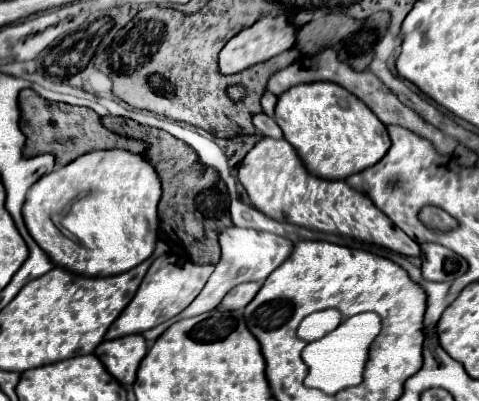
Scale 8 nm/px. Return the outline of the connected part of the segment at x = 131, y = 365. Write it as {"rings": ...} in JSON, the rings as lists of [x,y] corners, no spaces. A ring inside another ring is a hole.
{"rings":[[[126,335],[112,341],[102,341],[94,355],[104,363],[104,367],[120,379],[120,383],[134,383],[136,369],[146,355],[146,341],[142,335]]]}

